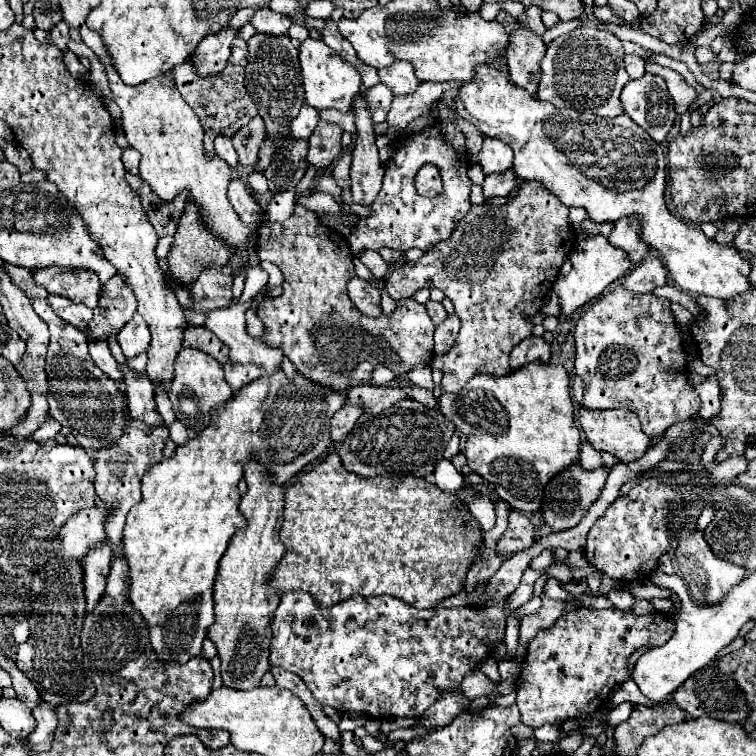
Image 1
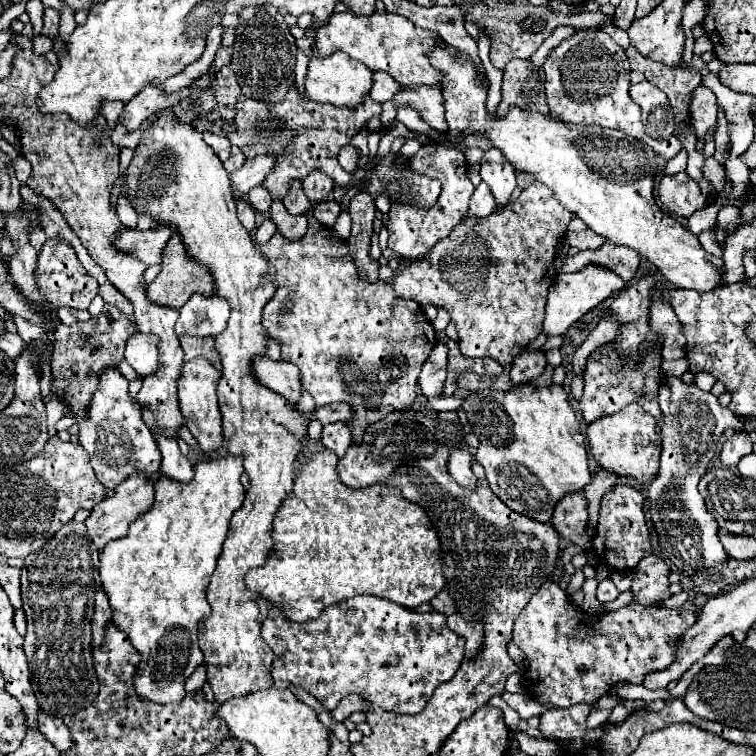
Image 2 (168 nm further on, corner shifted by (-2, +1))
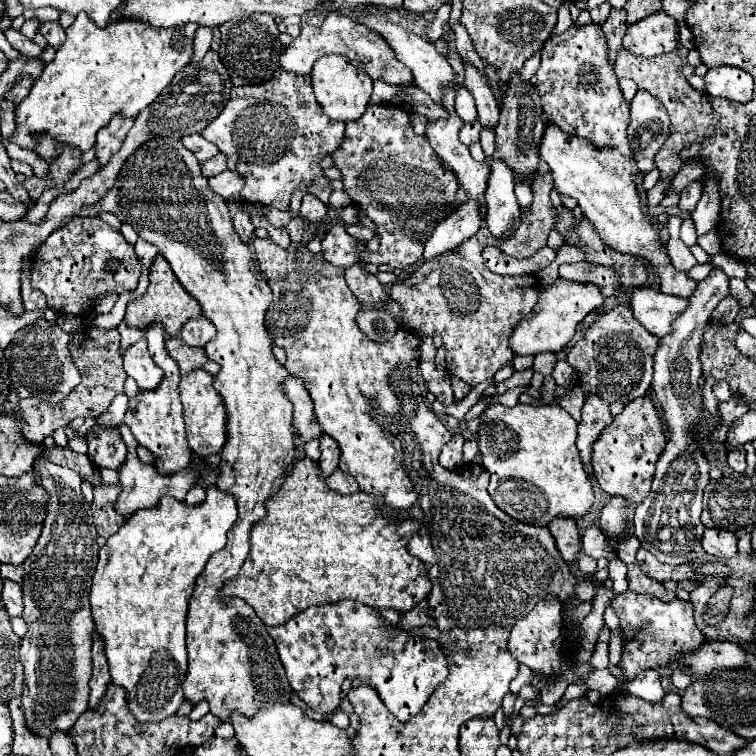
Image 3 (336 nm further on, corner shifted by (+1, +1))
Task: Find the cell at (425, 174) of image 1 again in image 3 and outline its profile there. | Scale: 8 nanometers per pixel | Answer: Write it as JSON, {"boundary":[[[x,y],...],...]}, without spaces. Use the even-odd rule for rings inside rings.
{"boundary":[[[371,103],[359,121],[347,123],[345,139],[333,151],[331,157],[333,157],[333,165],[341,171],[343,191],[375,223],[375,237],[379,239],[379,251],[369,251],[367,245],[343,233],[339,227],[333,227],[321,245],[323,245],[323,257],[337,267],[347,269],[355,263],[373,263],[373,265],[389,265],[393,269],[405,269],[421,259],[423,253],[423,243],[419,241],[421,231],[425,235],[429,231],[427,227],[435,225],[449,209],[455,211],[459,207],[455,199],[455,193],[459,189],[455,173],[451,171],[451,167],[441,163],[429,139],[425,135],[417,135],[411,129],[411,117],[399,105]]]}

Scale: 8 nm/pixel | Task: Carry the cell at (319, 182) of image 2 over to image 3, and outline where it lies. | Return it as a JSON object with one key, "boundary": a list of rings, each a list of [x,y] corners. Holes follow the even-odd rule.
{"boundary":[[[305,195],[301,201],[301,217],[309,223],[321,223],[327,215],[327,205],[321,203],[315,195]]]}

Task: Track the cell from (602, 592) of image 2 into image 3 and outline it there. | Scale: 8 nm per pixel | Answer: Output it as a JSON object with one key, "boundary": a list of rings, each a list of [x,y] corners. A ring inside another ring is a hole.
{"boundary":[[[579,579],[577,587],[575,587],[575,597],[577,597],[579,601],[591,601],[591,599],[595,597],[595,591],[597,591],[597,585],[595,585],[595,583]]]}

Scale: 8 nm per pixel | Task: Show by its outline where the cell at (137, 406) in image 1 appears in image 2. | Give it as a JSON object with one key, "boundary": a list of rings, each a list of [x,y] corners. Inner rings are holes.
{"boundary":[[[160,431],[154,433],[154,435],[156,435],[156,443],[162,451],[160,471],[164,475],[170,475],[172,479],[178,479],[178,481],[184,481],[184,483],[190,481],[192,479],[192,463],[178,449],[178,439],[162,435]]]}

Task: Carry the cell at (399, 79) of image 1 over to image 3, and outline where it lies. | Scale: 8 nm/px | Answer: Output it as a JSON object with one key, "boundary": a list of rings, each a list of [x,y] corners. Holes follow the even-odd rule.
{"boundary":[[[451,112],[447,119],[427,123],[427,139],[429,139],[431,147],[435,149],[435,153],[455,171],[457,181],[463,187],[463,191],[467,193],[467,197],[475,199],[479,203],[479,215],[481,215],[481,219],[485,219],[485,189],[487,189],[487,179],[489,179],[489,173],[491,173],[491,165],[489,165],[487,159],[483,163],[477,163],[469,155],[469,147],[459,141],[459,129],[463,125],[464,122],[461,118],[455,112]]]}

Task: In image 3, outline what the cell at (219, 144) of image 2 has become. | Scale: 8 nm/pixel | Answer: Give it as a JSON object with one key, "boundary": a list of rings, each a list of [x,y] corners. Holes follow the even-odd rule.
{"boundary":[[[199,133],[183,137],[181,143],[185,143],[185,147],[191,149],[191,153],[195,153],[199,161],[207,161],[207,159],[211,159],[211,157],[217,155],[217,147],[213,143],[207,143]]]}

